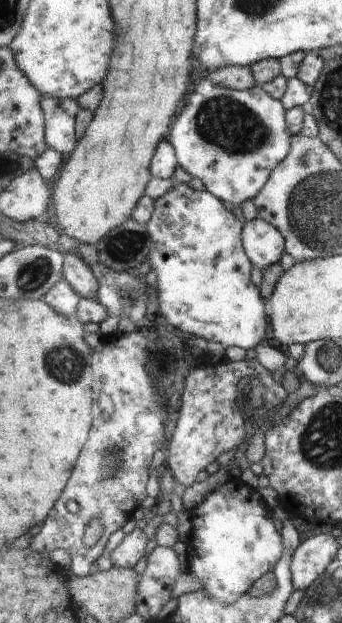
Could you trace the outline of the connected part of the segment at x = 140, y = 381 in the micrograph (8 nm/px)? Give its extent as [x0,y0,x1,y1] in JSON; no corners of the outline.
[29,327,165,578]

